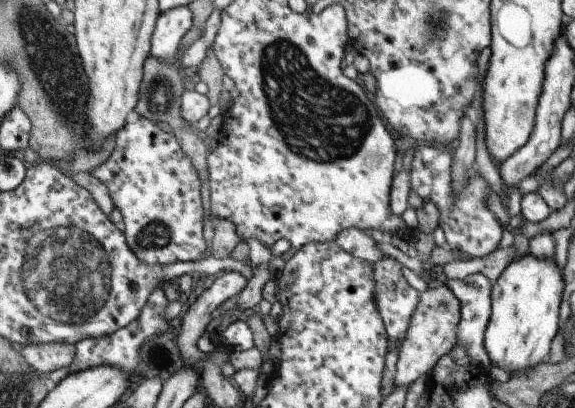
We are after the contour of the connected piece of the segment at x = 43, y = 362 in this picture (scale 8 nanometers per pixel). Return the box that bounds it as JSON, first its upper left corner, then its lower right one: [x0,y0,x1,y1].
[21,343,77,373]

